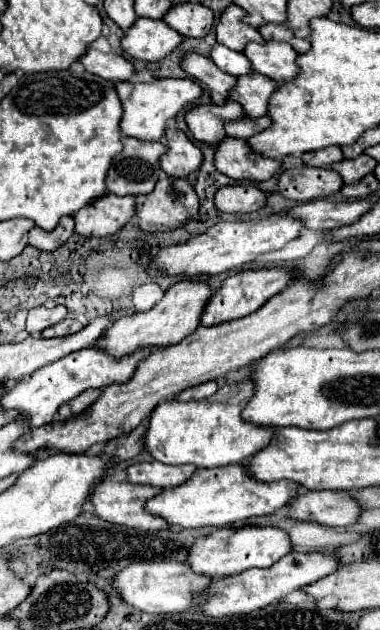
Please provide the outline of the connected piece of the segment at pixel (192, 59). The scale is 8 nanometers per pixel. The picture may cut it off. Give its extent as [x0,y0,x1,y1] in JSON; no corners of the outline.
[182,53,236,105]

